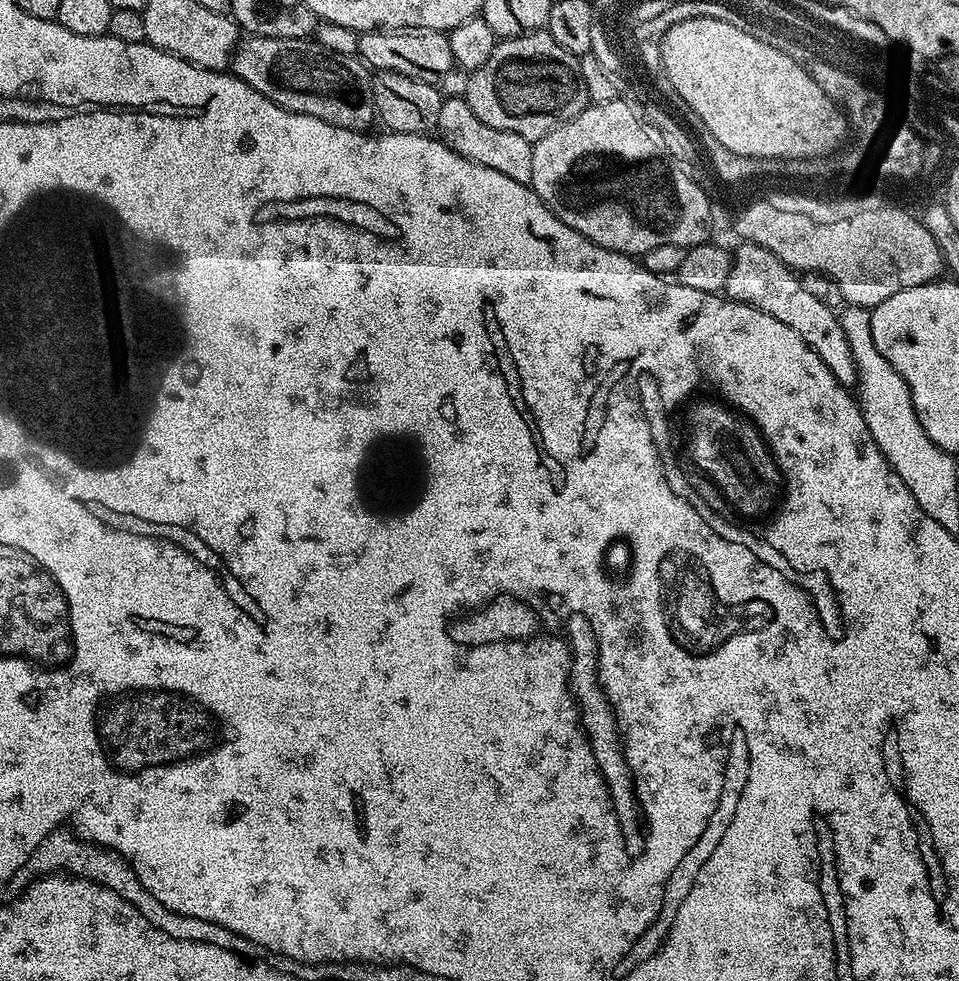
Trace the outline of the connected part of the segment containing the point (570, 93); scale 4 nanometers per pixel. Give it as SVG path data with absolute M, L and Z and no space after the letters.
M547 30L524 32L521 36L509 36L496 43L494 54L486 58L486 66L478 66L478 70L469 75L464 99L470 110L474 110L474 114L486 122L486 126L522 134L522 138L533 142L541 140L560 124L570 122L590 104L586 78L582 78L580 69L580 57L566 50L566 46L558 46Z

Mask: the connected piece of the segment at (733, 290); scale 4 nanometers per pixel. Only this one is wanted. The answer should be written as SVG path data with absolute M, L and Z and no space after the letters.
M741 243L740 249L735 249L732 270L728 279L727 295L740 304L749 304L762 314L770 314L770 318L778 318L778 322L790 326L822 362L845 386L856 384L856 367L850 354L850 344L840 326L840 317L834 308L826 302L814 298L803 285L801 277L793 269L776 257L773 252L757 244Z

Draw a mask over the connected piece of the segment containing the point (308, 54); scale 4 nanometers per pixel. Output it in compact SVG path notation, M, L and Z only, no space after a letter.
M253 35L244 39L248 40L241 39L231 53L231 75L237 76L239 80L246 82L254 90L258 90L258 94L270 98L270 102L274 102L279 108L285 108L287 112L322 118L339 128L364 130L369 127L368 123L373 123L373 109L368 106L363 108L356 101L356 84L352 81L351 70L344 65L347 63L330 50L317 44L315 39L295 40L294 38L266 38Z

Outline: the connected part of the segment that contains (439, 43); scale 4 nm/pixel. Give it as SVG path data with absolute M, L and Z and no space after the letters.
M429 28L377 30L361 32L359 38L359 59L364 59L376 72L397 72L427 84L439 85L440 79L454 67L448 32L439 32Z

